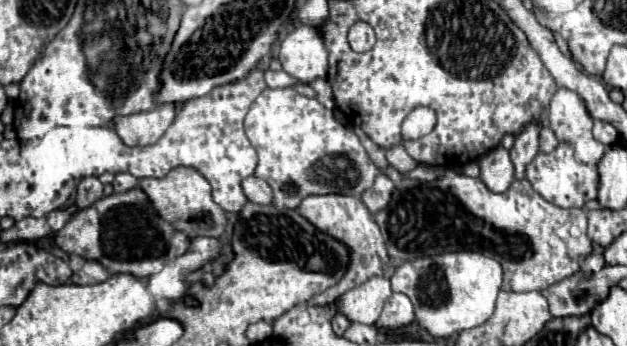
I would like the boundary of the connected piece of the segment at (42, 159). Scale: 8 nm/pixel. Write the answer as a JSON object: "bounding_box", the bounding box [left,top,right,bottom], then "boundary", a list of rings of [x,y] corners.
{"bounding_box":[22,68,266,212],"boundary":[[[254,68],[244,80],[230,82],[214,88],[202,98],[194,98],[182,104],[172,126],[164,136],[150,146],[126,146],[114,128],[113,120],[108,126],[55,126],[36,148],[22,146],[26,164],[36,172],[62,174],[77,182],[84,176],[100,176],[105,172],[118,174],[128,172],[134,178],[162,178],[176,166],[188,166],[198,170],[212,186],[212,198],[226,212],[238,212],[248,202],[242,194],[242,178],[254,174],[256,150],[250,146],[244,134],[244,116],[254,98],[266,88],[264,72]]]}

